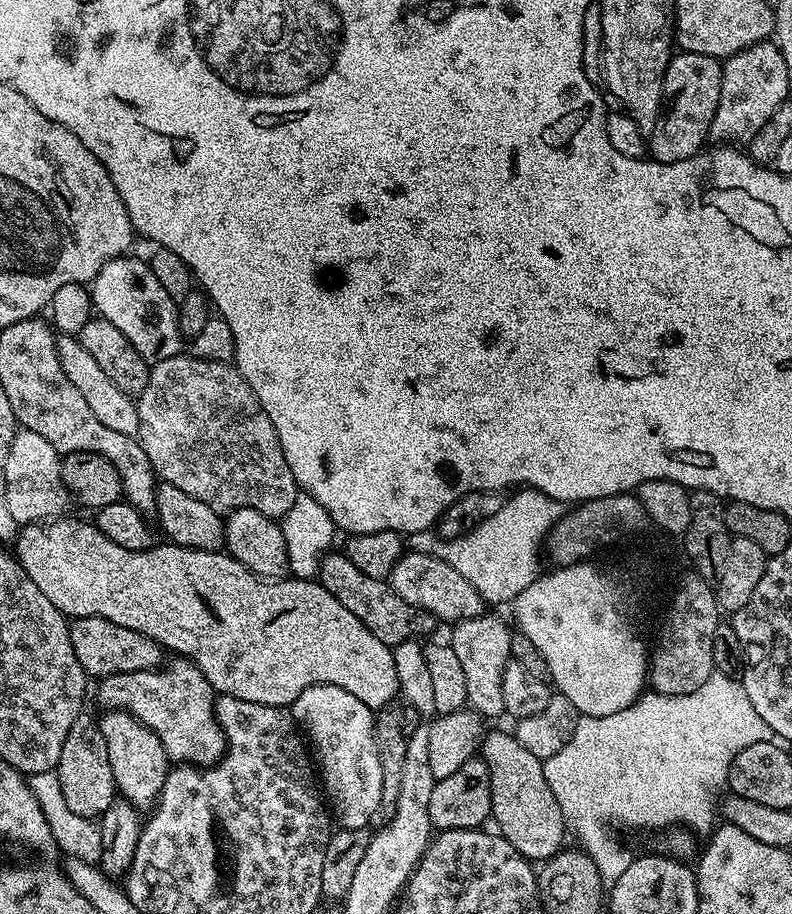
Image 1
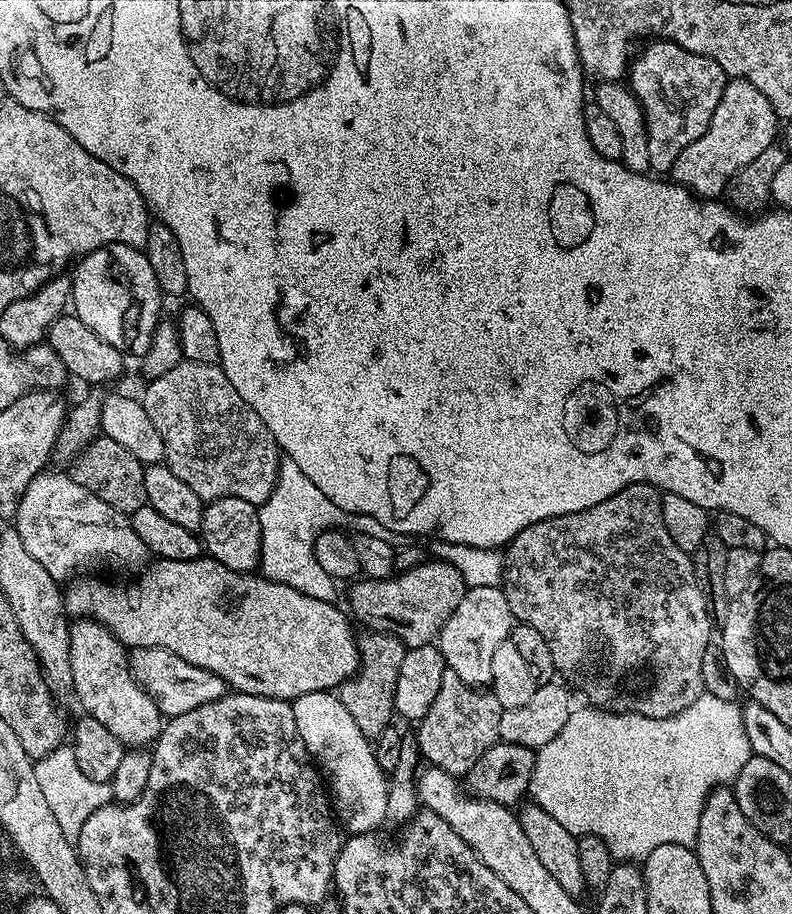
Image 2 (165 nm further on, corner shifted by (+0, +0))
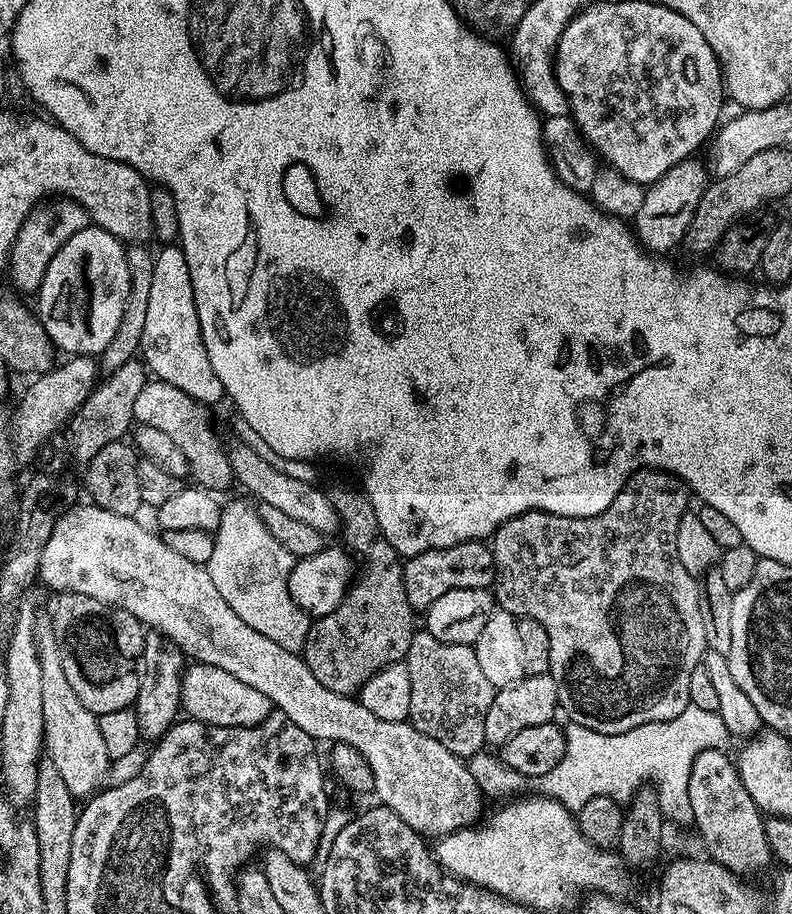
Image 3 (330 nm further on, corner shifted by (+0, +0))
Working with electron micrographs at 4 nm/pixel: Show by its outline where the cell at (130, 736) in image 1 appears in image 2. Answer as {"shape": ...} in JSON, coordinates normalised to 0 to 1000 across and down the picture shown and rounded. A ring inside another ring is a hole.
{"shape":[[[92,677],[86,684],[86,693],[88,694],[90,756],[96,757],[102,772],[106,774],[105,778],[124,786],[124,790],[129,790],[129,794],[134,794],[134,799],[139,799],[139,803],[144,803],[144,807],[153,810],[163,819],[181,819],[191,815],[201,807],[210,788],[202,782],[194,764],[189,764],[189,759],[184,759],[184,755],[179,755],[179,751],[169,742],[163,710],[158,709],[155,702],[139,688],[121,678]]]}

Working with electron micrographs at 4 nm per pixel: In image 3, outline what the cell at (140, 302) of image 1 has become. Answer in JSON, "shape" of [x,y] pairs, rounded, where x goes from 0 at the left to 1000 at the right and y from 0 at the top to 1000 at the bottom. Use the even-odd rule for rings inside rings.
{"shape":[[[112,247],[98,252],[63,282],[58,304],[53,304],[51,318],[43,324],[43,340],[77,386],[125,391],[139,379],[139,370],[144,370],[144,361],[154,352],[154,339],[164,322],[158,275],[158,268],[144,256]]]}

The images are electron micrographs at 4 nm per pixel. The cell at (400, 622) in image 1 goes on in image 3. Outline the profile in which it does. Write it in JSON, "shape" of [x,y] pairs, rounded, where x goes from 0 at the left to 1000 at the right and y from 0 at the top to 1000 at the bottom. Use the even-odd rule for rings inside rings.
{"shape":[[[610,591],[583,593],[578,597],[563,597],[538,602],[527,608],[510,613],[510,640],[515,647],[515,658],[521,671],[535,672],[558,650],[568,646],[593,646],[595,643],[620,644],[626,637],[626,616],[620,598]]]}

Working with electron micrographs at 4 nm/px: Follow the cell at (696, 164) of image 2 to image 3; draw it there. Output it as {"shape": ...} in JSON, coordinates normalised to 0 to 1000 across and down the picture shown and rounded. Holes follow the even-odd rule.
{"shape":[[[870,173],[856,177],[836,195],[817,202],[811,217],[811,225],[801,237],[801,257],[808,265],[809,271],[824,278],[843,278],[847,271],[865,266],[869,248],[876,239],[876,230],[881,230],[881,221],[886,217],[891,205],[889,197],[891,179],[884,173]]]}

